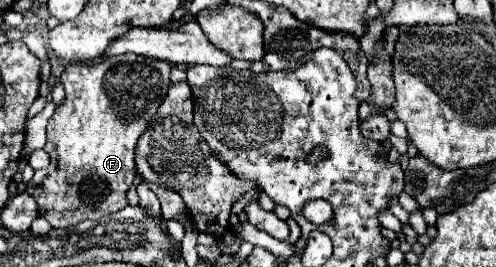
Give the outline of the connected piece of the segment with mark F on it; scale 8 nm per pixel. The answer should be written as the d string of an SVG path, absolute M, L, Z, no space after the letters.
M120 54L108 56L100 62L70 64L60 82L66 90L64 104L48 122L48 140L44 150L50 156L50 166L36 170L34 178L28 182L26 192L38 202L40 214L50 222L52 228L70 228L82 220L100 220L102 216L114 214L128 206L126 190L134 184L134 146L140 134L150 124L158 106L164 102L166 90L170 86L170 64L164 60L154 60L146 56Z

